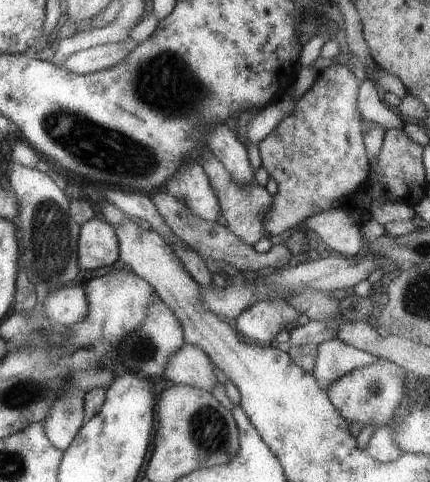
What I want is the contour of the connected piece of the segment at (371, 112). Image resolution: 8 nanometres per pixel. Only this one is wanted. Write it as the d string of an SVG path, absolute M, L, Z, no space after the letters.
M370 77L360 81L358 107L361 116L366 119L366 123L371 123L373 127L381 125L386 128L404 128L406 125L404 118L394 114L386 103L380 101L376 87Z

